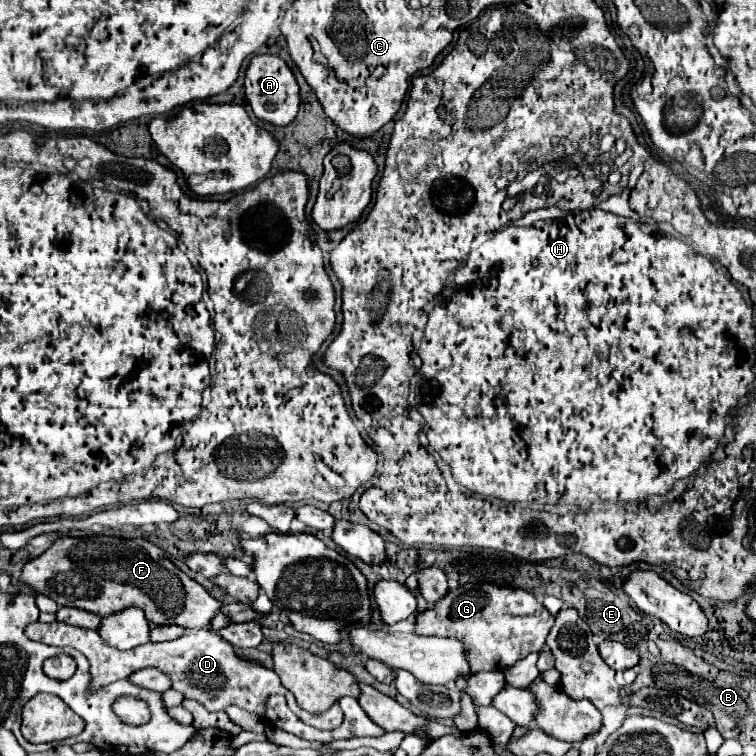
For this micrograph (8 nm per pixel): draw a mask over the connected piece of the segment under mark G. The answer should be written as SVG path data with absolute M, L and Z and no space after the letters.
M466 582L446 592L434 608L416 614L416 634L422 636L452 636L464 644L472 672L504 670L530 652L540 652L554 624L554 616L534 598L534 594L496 586L492 582Z

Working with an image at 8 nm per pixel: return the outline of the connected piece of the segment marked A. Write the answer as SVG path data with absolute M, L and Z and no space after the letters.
M258 54L250 60L244 76L244 90L248 104L256 118L266 120L274 126L286 126L294 120L300 106L300 86L290 70L290 66L276 54Z

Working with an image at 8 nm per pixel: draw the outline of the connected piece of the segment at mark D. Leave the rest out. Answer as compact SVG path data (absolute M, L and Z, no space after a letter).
M32 622L26 626L26 636L30 640L38 640L42 644L50 644L50 646L70 646L80 650L92 668L92 678L94 678L94 686L102 686L108 682L116 682L126 678L128 674L142 670L142 668L160 668L162 672L168 674L168 678L172 680L172 688L182 692L184 698L196 700L200 702L206 710L210 712L218 712L218 710L226 710L228 706L238 706L242 710L248 710L252 714L256 714L258 718L264 720L264 702L268 700L270 694L282 694L288 700L290 710L308 726L314 726L318 730L332 730L336 728L336 706L332 706L328 712L324 714L308 714L304 710L298 708L292 692L288 692L282 684L280 678L274 670L262 666L260 662L242 658L236 654L232 644L226 644L226 640L214 632L210 628L210 624L206 628L200 630L190 630L184 636L170 640L170 642L148 642L144 646L136 646L132 650L118 650L118 648L110 648L106 644L102 644L100 636L94 630L86 630L86 628L76 628L70 624L62 624L62 622L52 622L52 624L42 624L42 622Z

